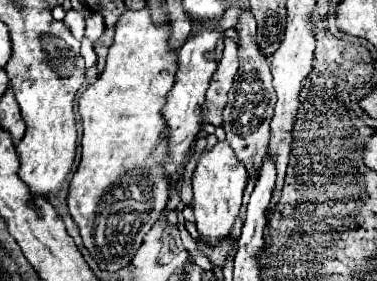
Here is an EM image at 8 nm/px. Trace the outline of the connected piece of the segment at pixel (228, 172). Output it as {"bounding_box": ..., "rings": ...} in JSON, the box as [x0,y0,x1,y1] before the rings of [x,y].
{"bounding_box":[193,141,247,245],"rings":[[[217,141],[213,149],[203,149],[197,169],[193,173],[193,211],[195,211],[195,225],[199,237],[207,245],[215,245],[221,237],[229,235],[229,229],[239,213],[243,191],[247,185],[247,169],[233,157],[233,149],[227,141]]]}

